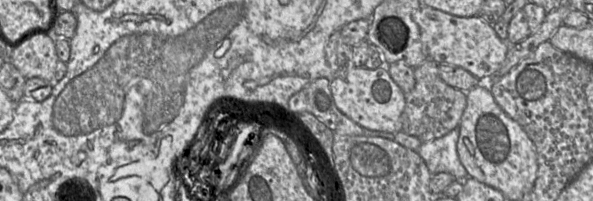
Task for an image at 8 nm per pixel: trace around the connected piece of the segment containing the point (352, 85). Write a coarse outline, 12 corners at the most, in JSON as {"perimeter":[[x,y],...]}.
{"perimeter":[[387,66],[330,80],[336,107],[373,131],[402,130],[405,93]]}

